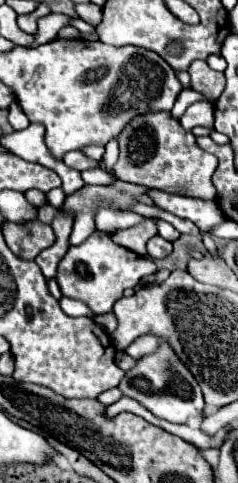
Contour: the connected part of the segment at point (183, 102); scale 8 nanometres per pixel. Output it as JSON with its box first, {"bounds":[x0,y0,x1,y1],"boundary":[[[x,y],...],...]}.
{"bounds":[172,88,206,118],"boundary":[[[190,88],[190,90],[182,90],[182,94],[178,96],[178,100],[176,100],[174,108],[172,108],[174,118],[180,118],[180,116],[184,114],[184,110],[186,110],[190,104],[200,102],[200,100],[206,100],[206,98],[204,98],[204,94],[196,92],[196,90],[192,90],[192,88]]]}

